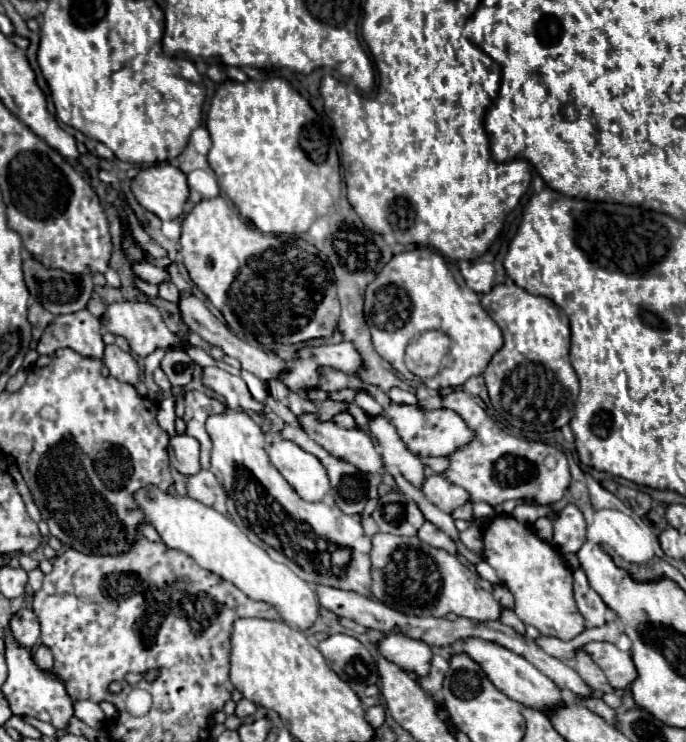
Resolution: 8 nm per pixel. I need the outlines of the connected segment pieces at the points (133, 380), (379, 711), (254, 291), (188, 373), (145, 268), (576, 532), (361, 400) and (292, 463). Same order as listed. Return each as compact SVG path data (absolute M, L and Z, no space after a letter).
M116 344L106 346L104 364L110 370L110 376L114 376L116 380L128 382L128 384L138 384L138 364L130 356L130 352L120 350Z
M382 706L366 708L366 720L370 726L382 726L384 724L384 708Z
M216 196L212 200L198 202L184 218L180 246L180 254L192 282L224 314L228 328L236 336L252 334L260 344L270 344L270 338L280 344L298 344L314 338L330 338L336 330L340 302L336 298L332 266L326 258L320 258L318 248L310 242L298 236L282 238L276 234L262 234L240 218L240 212L228 198Z
M170 350L162 358L160 368L166 372L172 386L182 388L192 382L192 374L194 374L196 364L192 362L192 358L184 350Z
M136 264L132 268L132 272L152 284L160 284L160 282L170 282L170 274L168 270L160 268L160 266L154 266L154 264Z
M568 504L554 522L554 546L562 554L568 554L578 552L584 542L586 542L586 520L574 504Z
M362 394L362 396L356 396L356 404L370 416L370 418L374 418L374 416L378 416L380 412L382 412L382 406L374 400L374 398L370 398L368 394Z
M276 440L268 446L270 462L286 478L292 490L306 502L320 502L330 490L328 472L322 462L304 452L300 446L288 440Z

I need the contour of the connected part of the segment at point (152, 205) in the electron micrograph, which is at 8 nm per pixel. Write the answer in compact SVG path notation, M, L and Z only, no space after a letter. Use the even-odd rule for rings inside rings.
M172 164L142 168L132 180L132 192L136 200L160 220L174 220L182 216L188 200L186 174Z

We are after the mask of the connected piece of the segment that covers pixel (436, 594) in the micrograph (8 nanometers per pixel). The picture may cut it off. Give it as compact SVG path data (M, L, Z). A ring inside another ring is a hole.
M374 534L372 536L372 594L382 604L408 616L436 616L448 612L474 620L498 620L500 604L486 590L478 588L476 572L466 568L456 556L440 548L430 548L418 536ZM408 550L408 552L398 552Z

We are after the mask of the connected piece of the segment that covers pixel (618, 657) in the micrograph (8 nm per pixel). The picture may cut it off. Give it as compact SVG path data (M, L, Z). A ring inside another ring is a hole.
M590 642L590 644L582 646L580 650L590 654L590 658L602 668L602 672L606 674L612 688L624 690L636 680L636 666L634 666L630 654L620 652L614 644Z

